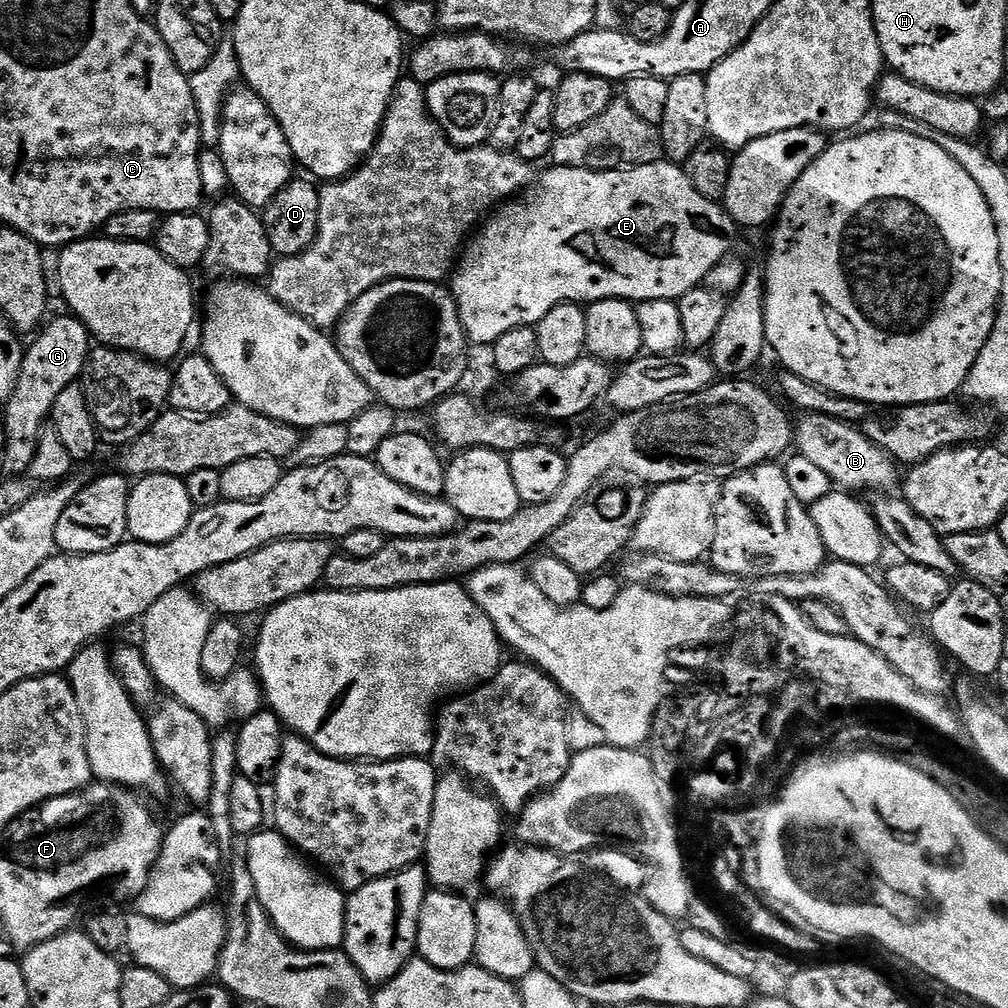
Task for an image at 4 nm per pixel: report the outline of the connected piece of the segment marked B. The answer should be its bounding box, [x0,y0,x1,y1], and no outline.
[794,414,897,494]

